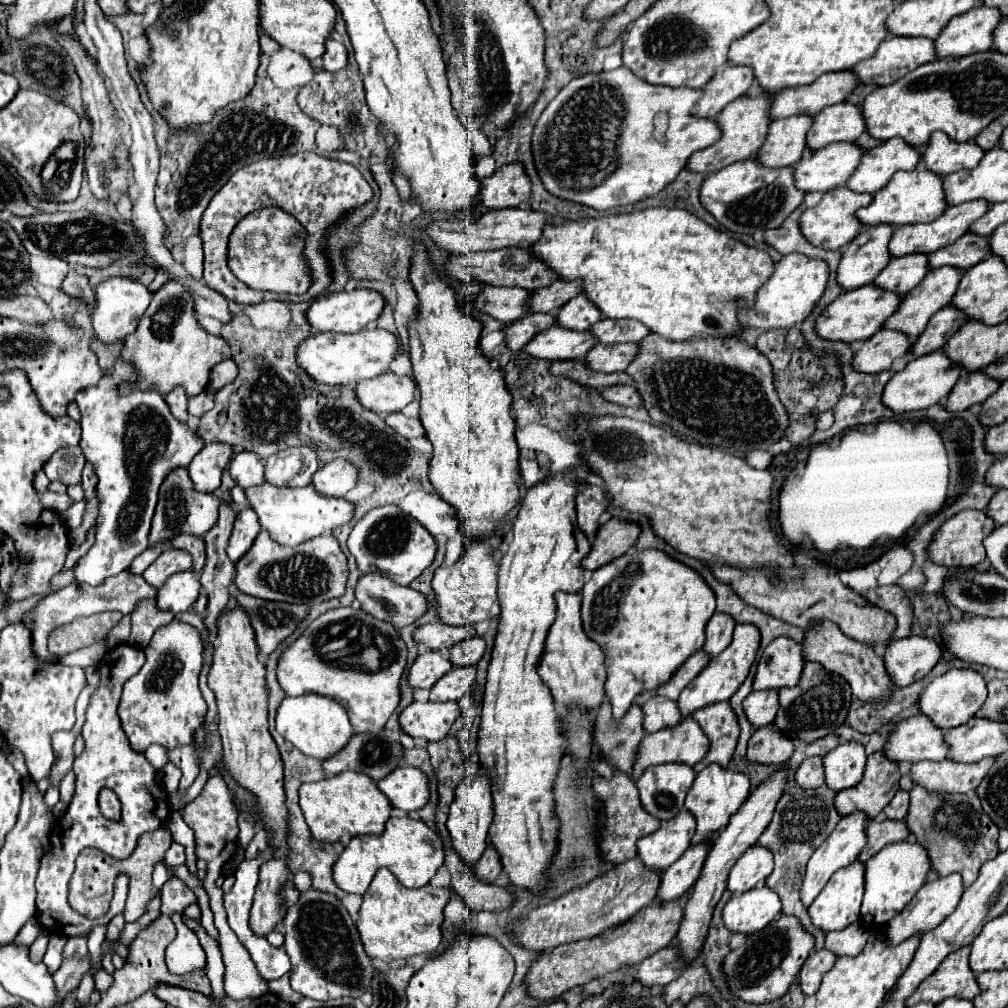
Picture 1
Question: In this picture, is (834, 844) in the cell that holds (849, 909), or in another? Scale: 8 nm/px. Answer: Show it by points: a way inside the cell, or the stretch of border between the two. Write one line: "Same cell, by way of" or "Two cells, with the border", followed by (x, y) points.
Two cells, with the border (808, 907), (810, 907), (810, 904), (813, 904), (818, 894), (826, 887), (828, 880), (838, 870), (853, 864), (858, 859)

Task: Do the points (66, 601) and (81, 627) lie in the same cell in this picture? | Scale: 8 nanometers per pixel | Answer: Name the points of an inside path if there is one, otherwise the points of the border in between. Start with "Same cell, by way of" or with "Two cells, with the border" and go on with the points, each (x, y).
Two cells, with the border (48, 649), (48, 636), (50, 632), (54, 631), (54, 628), (69, 624), (76, 620), (76, 618), (93, 616), (107, 611), (117, 611)

